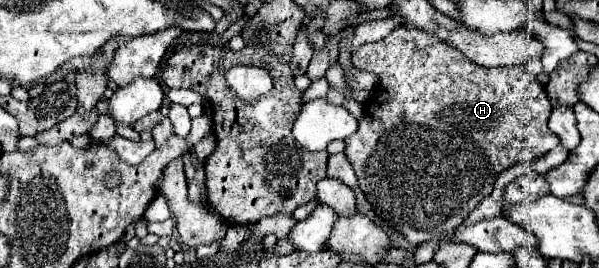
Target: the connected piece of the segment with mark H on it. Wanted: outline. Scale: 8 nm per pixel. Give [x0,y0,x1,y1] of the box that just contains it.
[344,27,558,247]

